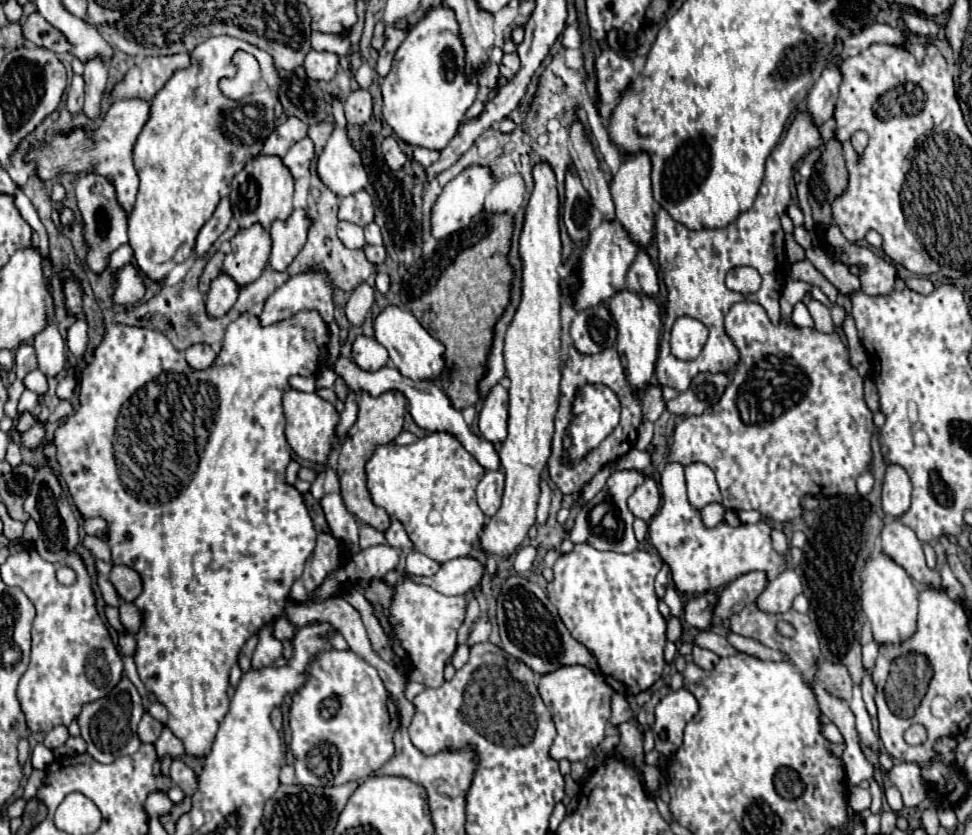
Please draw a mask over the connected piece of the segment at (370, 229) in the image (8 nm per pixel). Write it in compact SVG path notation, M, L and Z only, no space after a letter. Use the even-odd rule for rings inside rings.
M370 223L368 227L364 227L364 235L366 235L366 243L382 245L382 233L380 233L380 227L376 223Z

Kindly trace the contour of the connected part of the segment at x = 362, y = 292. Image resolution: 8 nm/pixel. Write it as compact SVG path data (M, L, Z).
M366 283L356 287L352 297L348 299L348 305L346 305L346 317L348 317L350 325L354 325L354 327L364 325L366 315L372 309L372 303L374 303L374 289Z

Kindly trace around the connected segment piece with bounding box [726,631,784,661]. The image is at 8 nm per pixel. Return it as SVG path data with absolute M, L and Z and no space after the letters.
M732 631L726 635L726 639L728 639L728 643L730 643L732 647L736 647L738 651L748 653L748 655L754 655L754 657L758 657L758 659L764 659L764 661L784 659L784 653L774 651L774 649L768 649L768 647L764 647L764 645L762 645L760 641L756 641L756 639L750 639L750 637L732 633Z

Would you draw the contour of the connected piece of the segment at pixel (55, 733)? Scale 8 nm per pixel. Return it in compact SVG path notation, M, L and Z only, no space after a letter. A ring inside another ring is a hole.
M58 725L58 727L54 727L50 733L46 733L46 737L44 737L44 745L46 745L48 749L56 749L56 747L64 745L68 737L70 737L70 735L68 735L68 727Z

